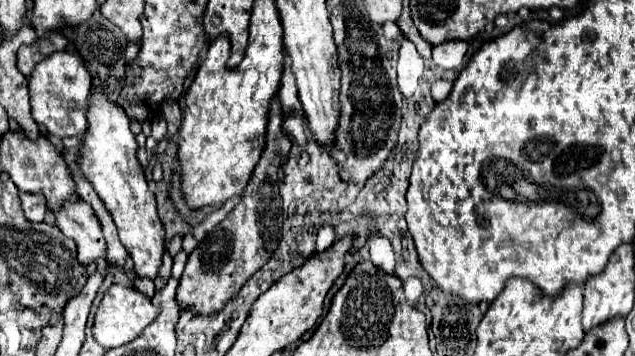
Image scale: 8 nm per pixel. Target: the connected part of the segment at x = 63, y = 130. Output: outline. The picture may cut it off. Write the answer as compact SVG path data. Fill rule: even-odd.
M67 50L55 52L41 60L31 76L29 76L29 94L31 94L31 112L33 120L45 128L47 134L69 138L81 138L87 130L87 106L89 106L89 92L91 92L91 74L85 70L81 58Z

